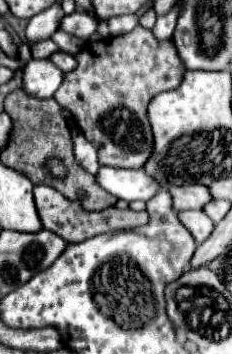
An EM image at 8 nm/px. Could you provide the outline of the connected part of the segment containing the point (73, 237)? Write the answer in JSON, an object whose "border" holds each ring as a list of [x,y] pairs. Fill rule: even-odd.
{"border":[[[37,185],[35,187],[35,205],[39,211],[39,217],[43,221],[43,227],[61,235],[65,241],[69,243],[79,243],[83,239],[101,235],[101,233],[109,233],[109,231],[121,231],[121,229],[135,229],[141,227],[149,221],[147,211],[131,211],[131,209],[117,209],[117,207],[109,207],[103,211],[85,211],[79,203],[75,201],[67,201],[59,191],[47,187],[47,185]]]}

